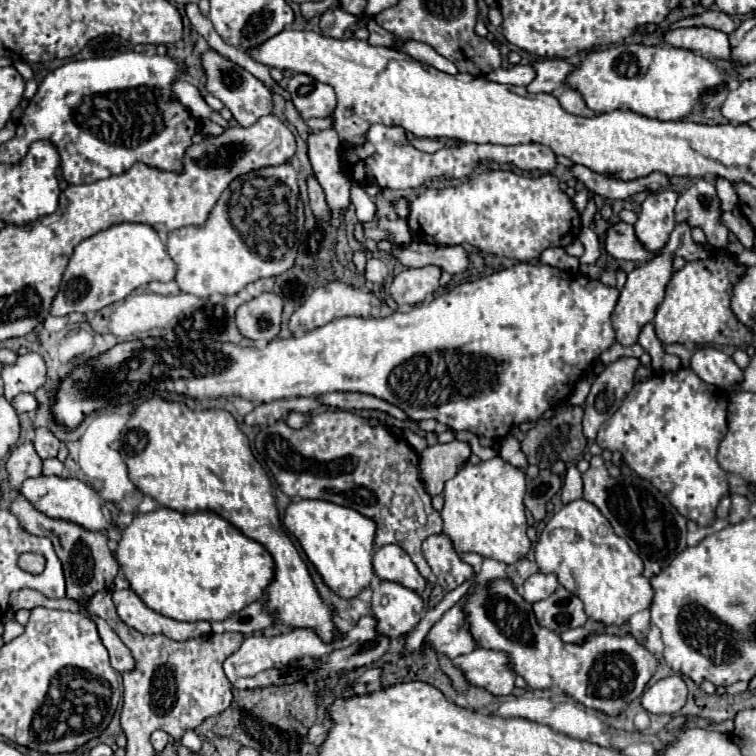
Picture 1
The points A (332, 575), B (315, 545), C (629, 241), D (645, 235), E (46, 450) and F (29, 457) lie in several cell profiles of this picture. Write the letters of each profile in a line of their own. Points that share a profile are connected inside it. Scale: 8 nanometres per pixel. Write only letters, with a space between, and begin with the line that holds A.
A B
C
D
E
F

